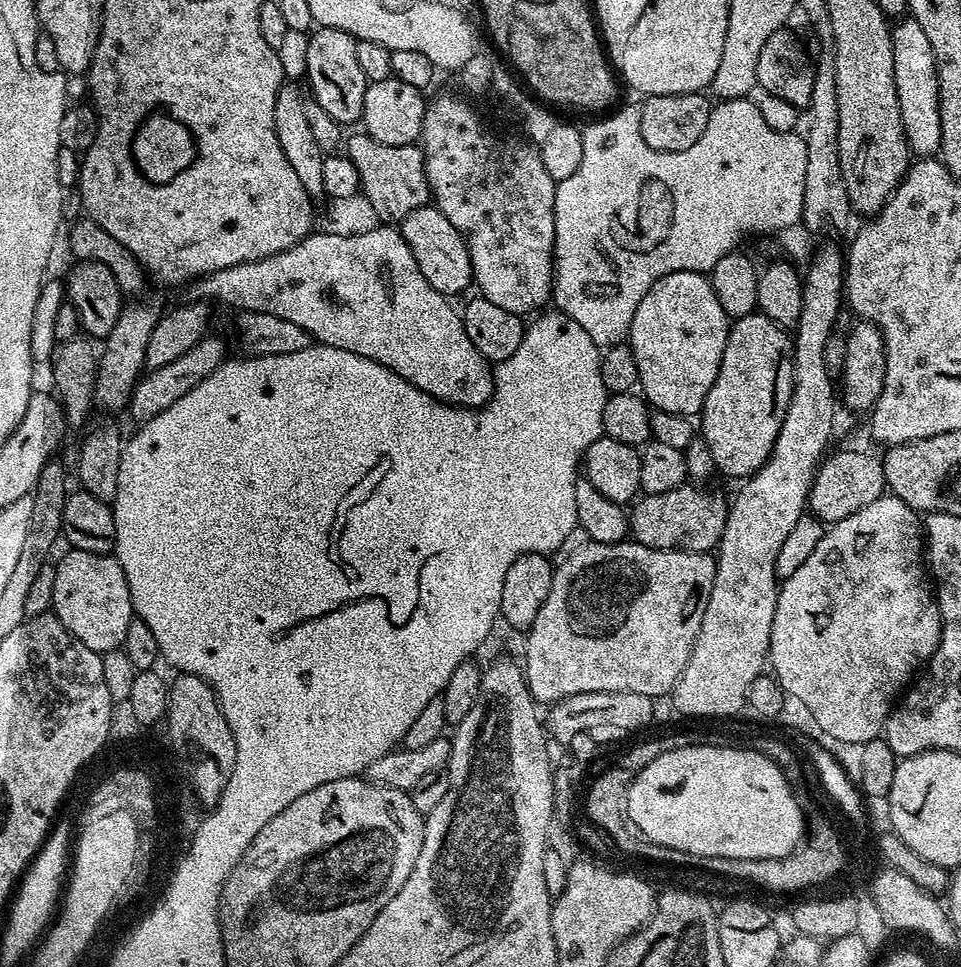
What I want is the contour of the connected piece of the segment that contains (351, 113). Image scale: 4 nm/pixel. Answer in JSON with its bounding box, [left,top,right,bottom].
[304,27,369,126]

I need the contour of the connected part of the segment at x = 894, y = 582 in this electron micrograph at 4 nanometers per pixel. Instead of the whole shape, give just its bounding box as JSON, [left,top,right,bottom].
[768,494,941,746]

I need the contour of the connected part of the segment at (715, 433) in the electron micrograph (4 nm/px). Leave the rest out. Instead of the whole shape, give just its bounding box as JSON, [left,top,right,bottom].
[698,310,792,478]

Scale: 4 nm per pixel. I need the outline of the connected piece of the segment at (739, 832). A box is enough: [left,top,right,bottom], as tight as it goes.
[626,742,806,859]

